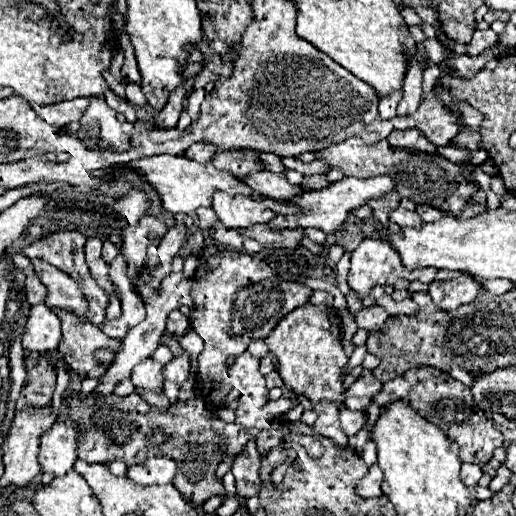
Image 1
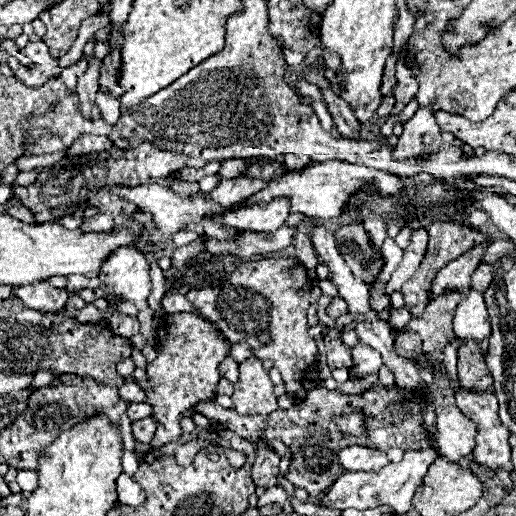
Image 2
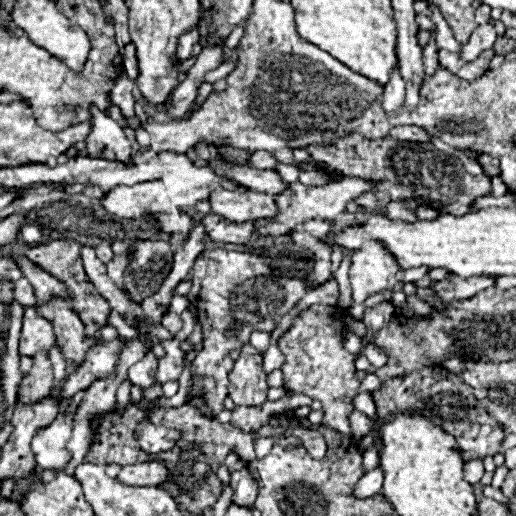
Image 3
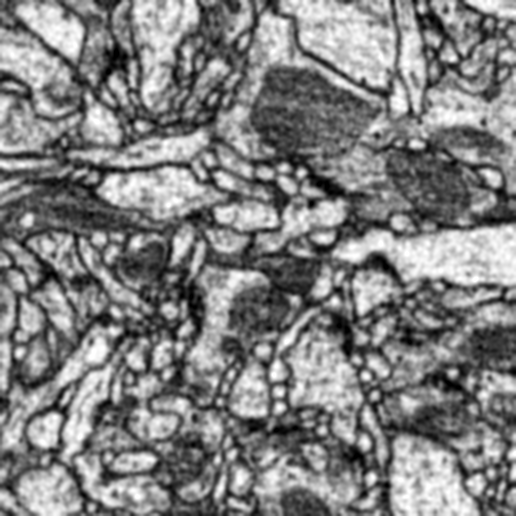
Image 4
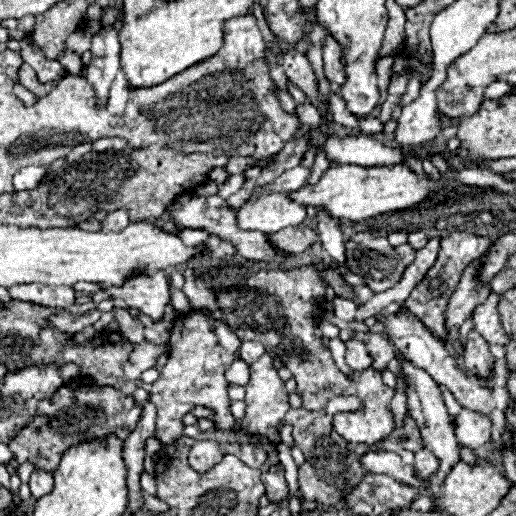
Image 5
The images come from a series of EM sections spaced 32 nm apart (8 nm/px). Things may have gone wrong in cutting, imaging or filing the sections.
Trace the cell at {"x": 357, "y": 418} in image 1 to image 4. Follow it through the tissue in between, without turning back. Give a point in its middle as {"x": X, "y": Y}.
{"x": 364, "y": 445}

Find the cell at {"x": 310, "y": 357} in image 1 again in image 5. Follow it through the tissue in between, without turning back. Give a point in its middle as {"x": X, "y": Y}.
{"x": 194, "y": 373}

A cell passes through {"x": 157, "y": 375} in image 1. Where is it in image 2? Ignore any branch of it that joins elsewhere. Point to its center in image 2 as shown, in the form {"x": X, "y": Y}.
{"x": 365, "y": 361}

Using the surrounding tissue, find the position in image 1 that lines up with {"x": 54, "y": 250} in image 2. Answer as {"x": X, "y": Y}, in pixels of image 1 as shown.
{"x": 444, "y": 244}

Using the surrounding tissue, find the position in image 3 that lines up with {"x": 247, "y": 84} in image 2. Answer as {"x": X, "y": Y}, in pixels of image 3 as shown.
{"x": 274, "y": 69}

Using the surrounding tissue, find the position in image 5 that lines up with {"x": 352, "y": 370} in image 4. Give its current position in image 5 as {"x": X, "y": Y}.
{"x": 163, "y": 370}

